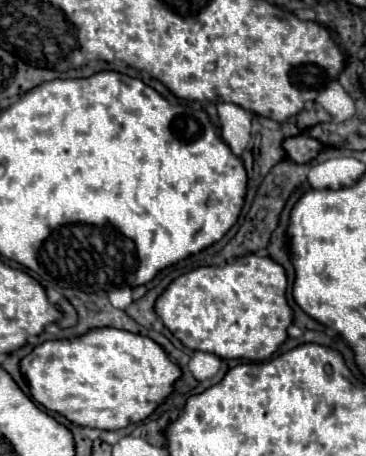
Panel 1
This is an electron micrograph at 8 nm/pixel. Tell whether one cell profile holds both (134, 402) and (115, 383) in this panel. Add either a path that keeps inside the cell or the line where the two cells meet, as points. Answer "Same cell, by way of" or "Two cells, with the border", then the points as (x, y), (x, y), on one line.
Same cell, by way of (129, 403)

